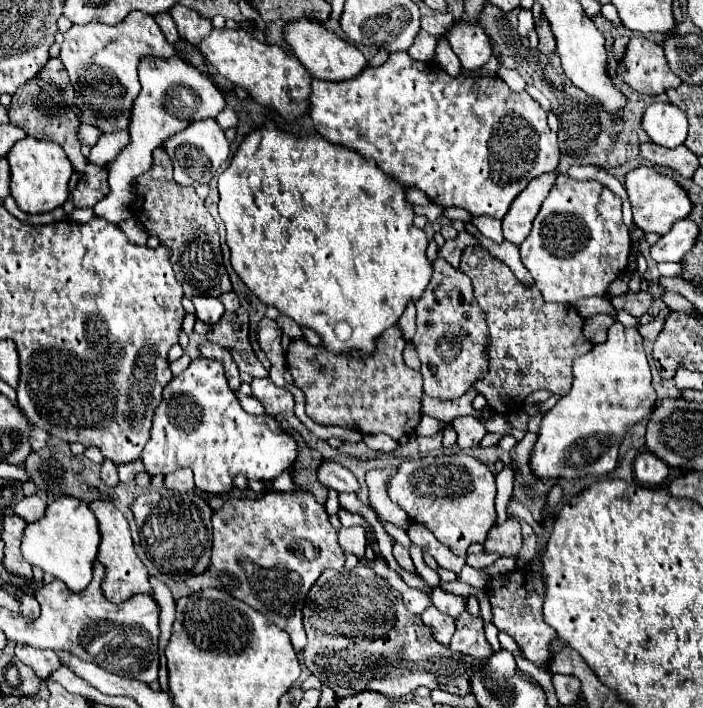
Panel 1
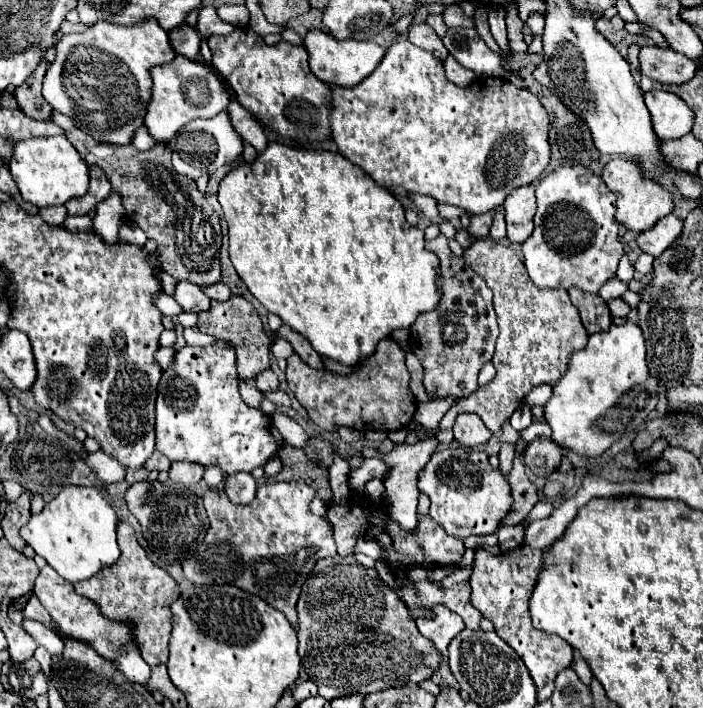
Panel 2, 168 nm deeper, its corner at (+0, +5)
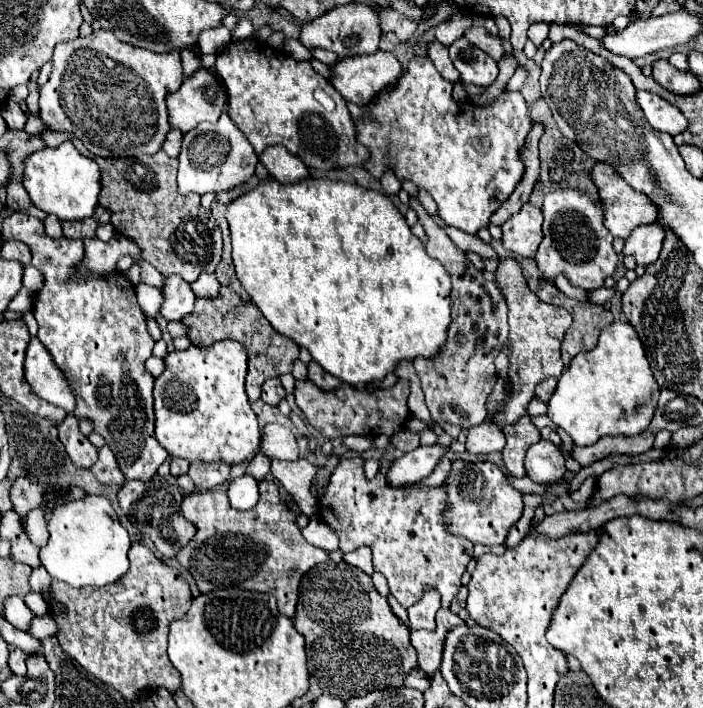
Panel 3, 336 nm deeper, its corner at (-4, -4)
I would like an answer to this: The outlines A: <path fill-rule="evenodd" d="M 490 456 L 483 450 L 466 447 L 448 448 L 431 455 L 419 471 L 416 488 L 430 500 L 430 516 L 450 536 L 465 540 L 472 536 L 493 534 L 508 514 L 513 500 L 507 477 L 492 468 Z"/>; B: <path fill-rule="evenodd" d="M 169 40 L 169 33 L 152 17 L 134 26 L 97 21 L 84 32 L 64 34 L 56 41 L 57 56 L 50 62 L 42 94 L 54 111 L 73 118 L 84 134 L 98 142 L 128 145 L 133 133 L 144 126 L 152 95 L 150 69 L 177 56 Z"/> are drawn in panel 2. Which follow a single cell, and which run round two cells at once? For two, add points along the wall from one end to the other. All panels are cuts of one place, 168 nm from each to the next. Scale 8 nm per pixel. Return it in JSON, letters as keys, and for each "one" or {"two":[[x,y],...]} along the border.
{"A":"one","B":"one"}

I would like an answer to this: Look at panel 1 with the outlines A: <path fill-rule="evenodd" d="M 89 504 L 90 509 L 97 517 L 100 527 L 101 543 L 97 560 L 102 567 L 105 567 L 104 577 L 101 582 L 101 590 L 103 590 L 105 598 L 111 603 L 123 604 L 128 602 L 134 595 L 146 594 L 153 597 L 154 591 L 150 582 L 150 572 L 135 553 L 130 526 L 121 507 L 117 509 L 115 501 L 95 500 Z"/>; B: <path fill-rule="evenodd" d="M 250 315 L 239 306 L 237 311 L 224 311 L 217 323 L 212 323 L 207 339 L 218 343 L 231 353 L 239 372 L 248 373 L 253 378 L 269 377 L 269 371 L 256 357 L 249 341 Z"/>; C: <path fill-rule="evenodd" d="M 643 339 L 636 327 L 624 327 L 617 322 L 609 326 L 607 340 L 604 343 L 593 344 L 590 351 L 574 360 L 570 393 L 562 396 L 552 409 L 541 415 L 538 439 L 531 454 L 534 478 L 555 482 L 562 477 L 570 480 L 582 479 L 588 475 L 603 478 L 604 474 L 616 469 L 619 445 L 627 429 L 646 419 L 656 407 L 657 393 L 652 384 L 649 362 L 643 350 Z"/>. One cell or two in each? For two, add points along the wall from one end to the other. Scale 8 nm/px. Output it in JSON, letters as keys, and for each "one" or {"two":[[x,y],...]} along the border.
{"A":"one","B":"one","C":"one"}

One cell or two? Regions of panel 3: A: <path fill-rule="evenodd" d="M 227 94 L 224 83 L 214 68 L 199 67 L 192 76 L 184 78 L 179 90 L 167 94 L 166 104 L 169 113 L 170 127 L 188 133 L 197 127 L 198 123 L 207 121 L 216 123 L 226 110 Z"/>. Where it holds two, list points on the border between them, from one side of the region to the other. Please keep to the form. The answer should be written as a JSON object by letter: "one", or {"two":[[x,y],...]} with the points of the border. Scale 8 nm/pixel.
{"A":"one"}

